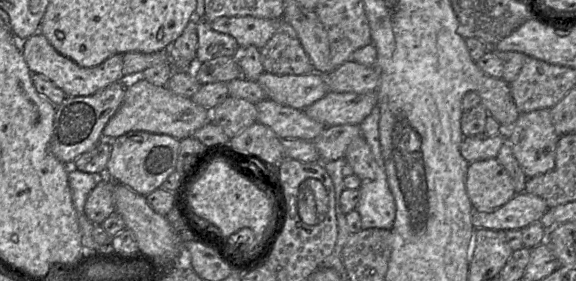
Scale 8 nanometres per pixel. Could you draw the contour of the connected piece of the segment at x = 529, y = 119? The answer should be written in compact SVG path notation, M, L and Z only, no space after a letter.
M549 109L520 113L514 125L505 131L513 154L528 179L555 167L560 136L555 131Z

